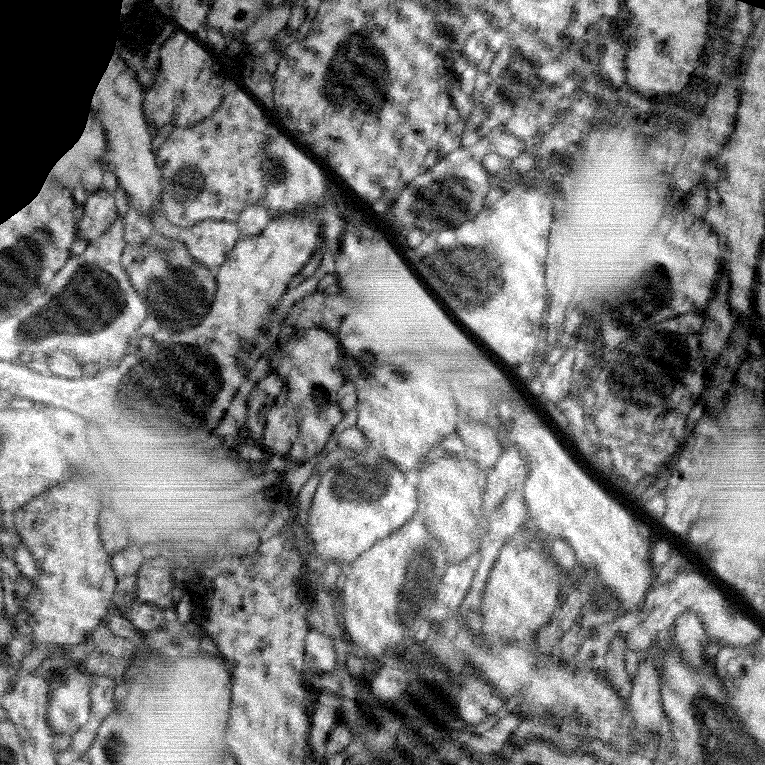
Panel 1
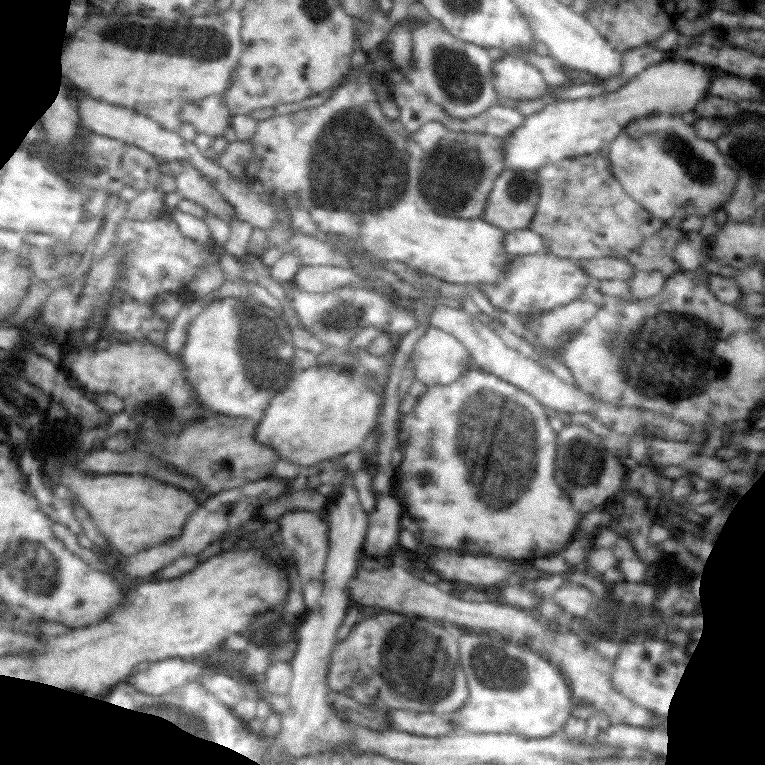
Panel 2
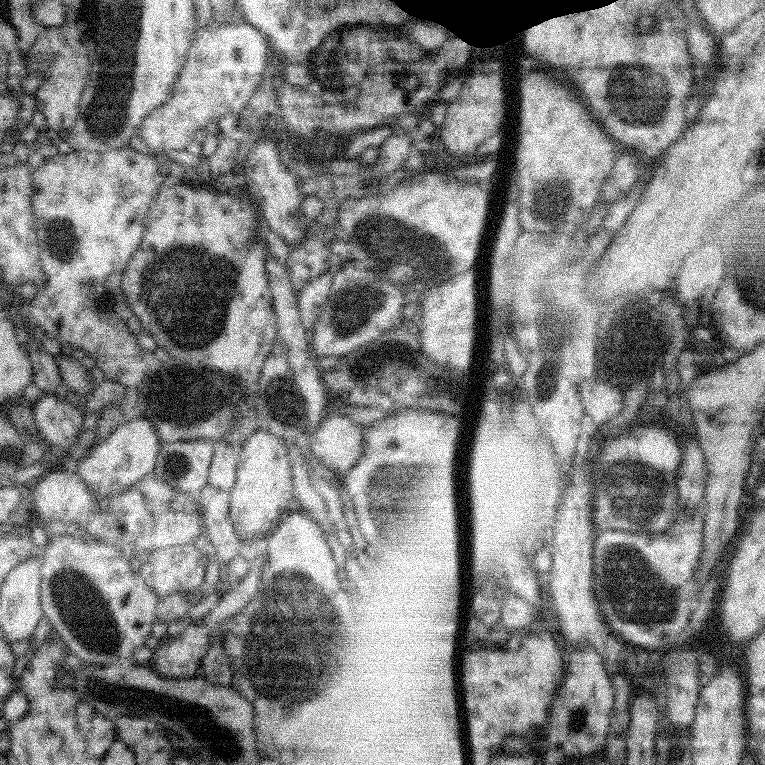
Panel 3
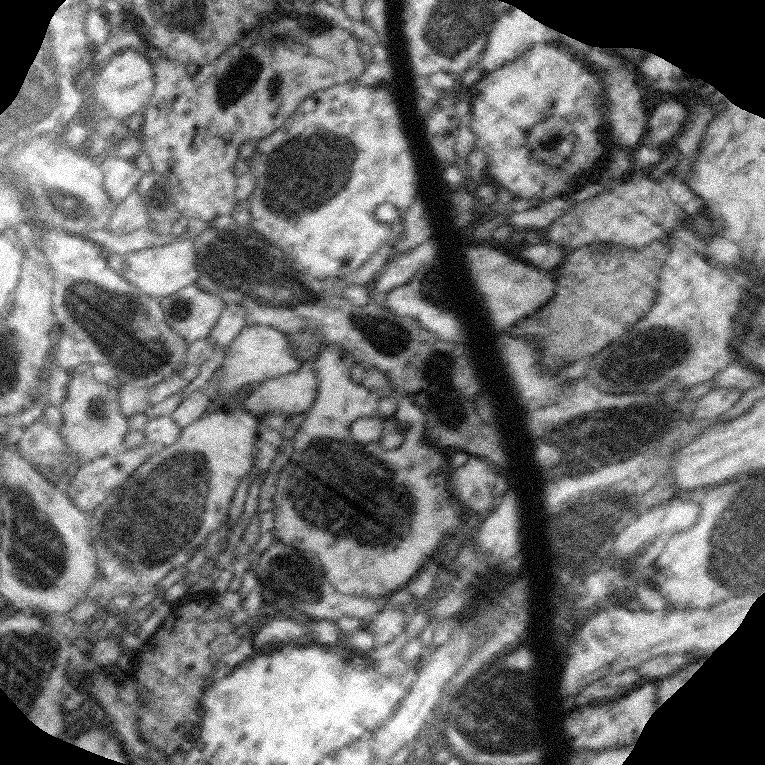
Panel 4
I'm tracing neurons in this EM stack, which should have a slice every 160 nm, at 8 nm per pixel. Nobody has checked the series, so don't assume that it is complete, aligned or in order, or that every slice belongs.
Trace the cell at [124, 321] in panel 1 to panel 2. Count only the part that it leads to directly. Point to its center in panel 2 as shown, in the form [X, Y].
[458, 76]

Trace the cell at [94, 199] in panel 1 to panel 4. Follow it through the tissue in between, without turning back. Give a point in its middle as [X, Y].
[121, 177]

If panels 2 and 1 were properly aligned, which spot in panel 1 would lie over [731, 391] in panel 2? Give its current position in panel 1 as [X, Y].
[393, 41]

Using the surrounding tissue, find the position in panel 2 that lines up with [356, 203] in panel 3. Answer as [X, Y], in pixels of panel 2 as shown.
[219, 293]

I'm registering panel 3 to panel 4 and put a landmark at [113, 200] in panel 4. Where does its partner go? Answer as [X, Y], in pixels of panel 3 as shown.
[59, 421]

